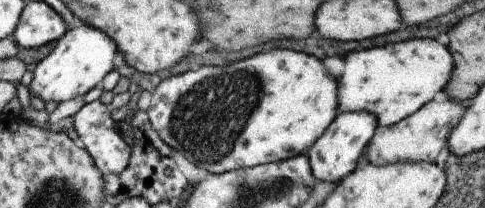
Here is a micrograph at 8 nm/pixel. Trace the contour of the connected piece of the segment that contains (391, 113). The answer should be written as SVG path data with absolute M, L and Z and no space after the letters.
M427 38L351 51L345 57L345 71L337 78L337 115L369 112L377 118L378 126L395 125L445 89L453 71L453 62L447 46Z

